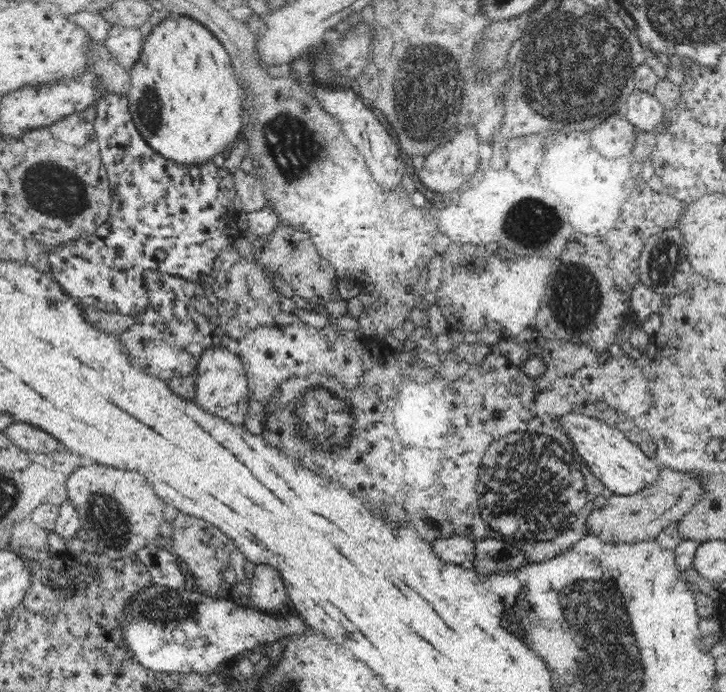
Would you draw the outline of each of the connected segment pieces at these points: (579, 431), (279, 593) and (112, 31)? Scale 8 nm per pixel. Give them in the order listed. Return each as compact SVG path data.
M566 412L558 418L560 429L568 435L578 455L584 459L589 470L609 488L612 494L628 496L652 485L659 475L659 468L654 460L629 439L629 435L616 425L592 416Z
M256 565L251 579L250 600L255 608L270 615L285 614L290 610L286 587L280 573L268 565Z
M109 25L99 27L100 40L103 41L107 52L118 61L118 64L132 68L138 62L144 46L144 34L134 28Z

